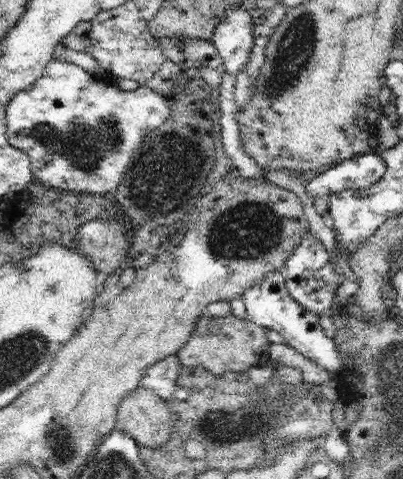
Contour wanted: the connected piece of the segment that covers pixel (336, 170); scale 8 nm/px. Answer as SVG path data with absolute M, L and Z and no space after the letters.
M372 151L330 165L330 169L309 176L306 196L372 186L384 176L386 164L381 152Z

